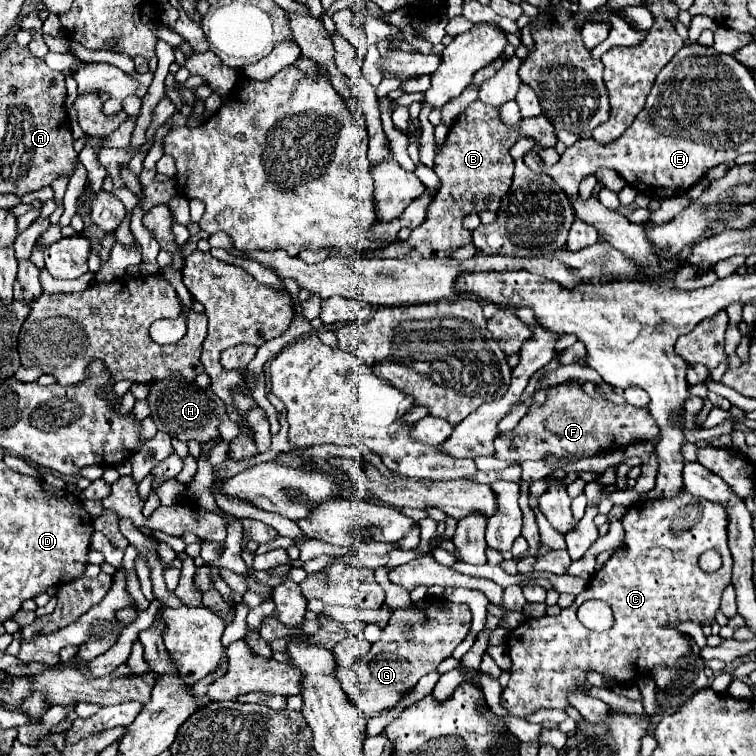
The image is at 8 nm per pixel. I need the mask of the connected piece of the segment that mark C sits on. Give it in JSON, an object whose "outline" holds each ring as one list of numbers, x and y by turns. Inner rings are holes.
{"outline":[[675,496,671,500,639,500,635,502,625,518,625,544,613,552,609,562,591,578,589,586,575,598,575,602,561,610,559,616,543,616,543,618,529,618,521,626,509,631,506,646,512,661,511,682,503,690,501,706,517,718,525,718,535,710,541,708,559,708,565,710,569,706,567,694,569,690,585,694,575,682,585,680,587,670,595,670,601,676,609,676,617,682,631,682,635,674,651,674,651,670,659,664,675,664,677,658,691,652,689,640,677,632,663,628,665,622,713,622,715,612,719,610,719,600,723,588,731,582,731,566,733,558,727,548,727,512,723,504,711,504,701,496],[705,550,717,550,723,556,723,566,707,574,699,568,699,556],[599,598,607,602,615,616,615,626,607,632,593,632,577,620,577,608,589,600]]}

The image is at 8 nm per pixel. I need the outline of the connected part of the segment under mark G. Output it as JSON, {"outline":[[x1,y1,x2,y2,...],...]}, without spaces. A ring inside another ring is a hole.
{"outline":[[427,598,413,604,409,610,393,610,383,636,371,646,367,656,351,668,335,666,335,678,339,680,347,698,365,714,375,716,381,710,395,706,421,676,435,670,453,650,463,642,471,626,471,610,467,604,453,604,445,598],[405,632,413,634,413,640,405,640]]}

